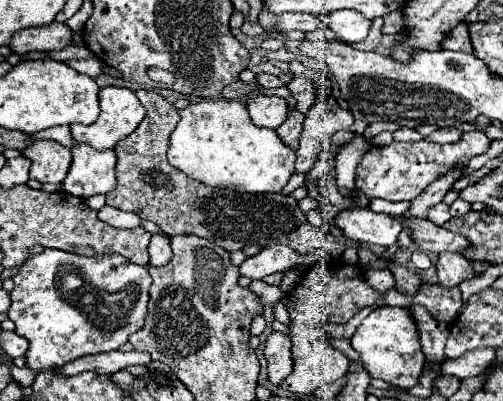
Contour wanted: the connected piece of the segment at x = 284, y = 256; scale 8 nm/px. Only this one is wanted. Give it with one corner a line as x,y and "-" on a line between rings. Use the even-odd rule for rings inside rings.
273,245
273,247
265,247
261,253
257,253
253,257
247,257
241,263
239,271
241,271
241,275
249,277
251,281
257,281
271,273
285,271
287,267
297,267
301,263
315,265
321,259
331,259
331,256
327,251
321,249
316,249
315,253
311,253
311,255
299,255
287,245

